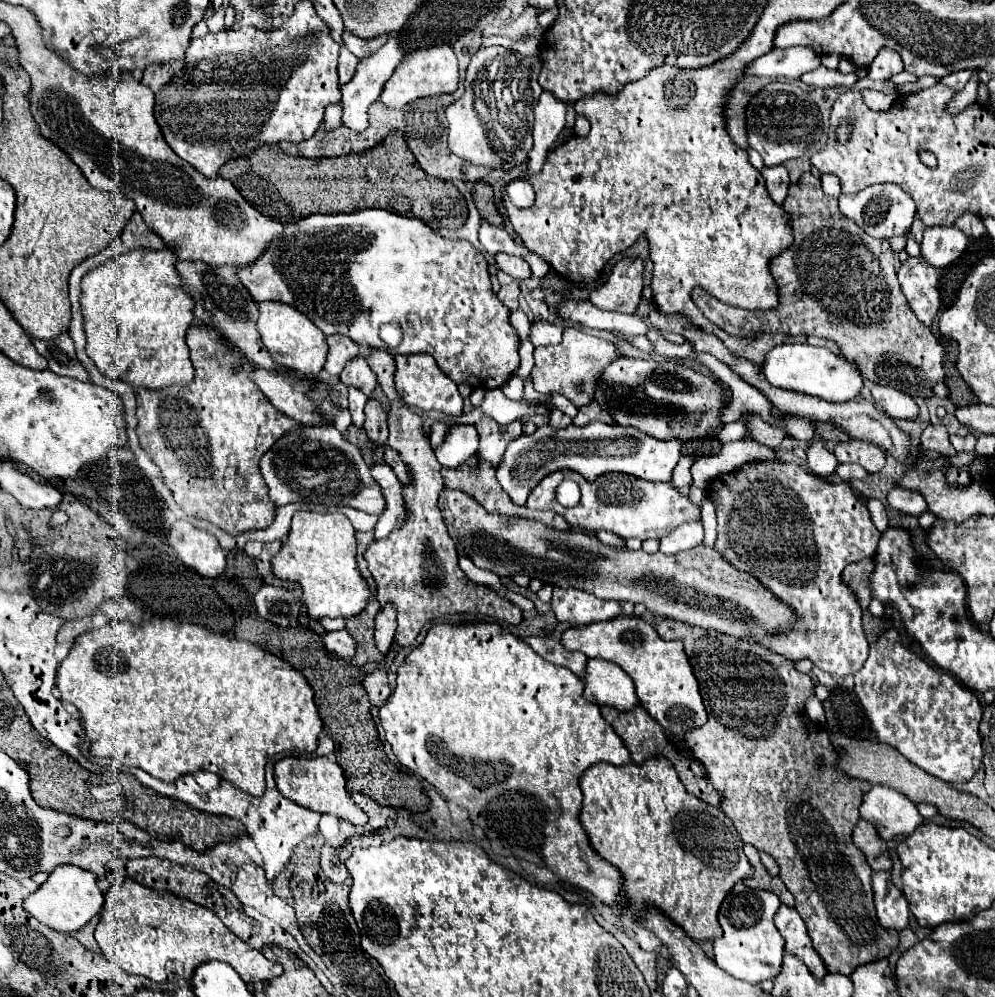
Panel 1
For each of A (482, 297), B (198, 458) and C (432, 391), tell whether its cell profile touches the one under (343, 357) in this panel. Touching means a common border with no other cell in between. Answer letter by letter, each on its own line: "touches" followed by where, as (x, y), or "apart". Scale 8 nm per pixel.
A: touches (348, 337)
B: apart
C: apart

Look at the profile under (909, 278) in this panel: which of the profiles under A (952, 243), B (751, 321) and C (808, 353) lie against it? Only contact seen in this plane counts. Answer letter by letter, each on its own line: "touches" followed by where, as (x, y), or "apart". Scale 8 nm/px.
A: touches (929, 264)
B: touches (909, 303)
C: apart

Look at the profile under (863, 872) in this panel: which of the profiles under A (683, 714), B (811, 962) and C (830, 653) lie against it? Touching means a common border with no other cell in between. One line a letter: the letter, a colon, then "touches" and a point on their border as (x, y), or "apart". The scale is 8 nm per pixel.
A: touches (693, 674)
B: touches (810, 939)
C: touches (773, 651)

